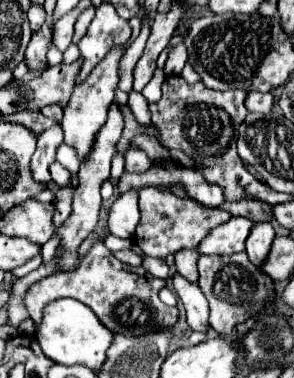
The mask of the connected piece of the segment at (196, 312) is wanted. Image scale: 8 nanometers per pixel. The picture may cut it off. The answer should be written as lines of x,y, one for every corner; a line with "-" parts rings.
180,275
172,277
172,285
174,285
174,293
182,299
186,313
188,313
188,325
192,331
202,331
208,333
208,301
204,297
204,293
200,291
200,287
196,283
186,281

